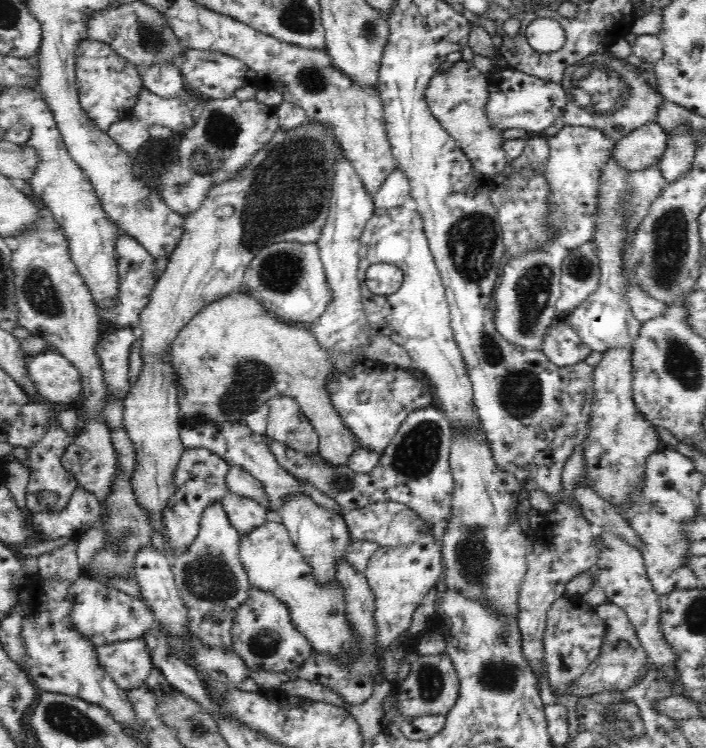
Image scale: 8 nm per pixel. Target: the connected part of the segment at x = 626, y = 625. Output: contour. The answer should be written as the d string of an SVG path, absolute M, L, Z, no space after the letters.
M608 602L600 604L594 609L600 620L604 621L606 625L606 635L597 658L590 663L586 672L579 676L578 680L574 680L574 684L570 684L570 694L575 694L578 697L590 697L594 694L604 694L604 692L628 690L638 680L642 680L646 670L648 670L646 662L649 658L646 649L641 646L638 634L626 611Z

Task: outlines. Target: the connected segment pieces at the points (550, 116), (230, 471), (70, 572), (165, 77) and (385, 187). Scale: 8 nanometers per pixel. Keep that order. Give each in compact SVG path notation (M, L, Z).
M496 68L487 75L488 102L485 113L492 128L508 130L520 128L531 135L540 135L546 128L550 128L556 120L563 118L568 102L567 92L562 84L543 81L516 69Z
M228 466L224 482L227 490L231 493L252 498L254 503L258 503L258 505L262 505L264 509L268 510L270 518L276 519L275 516L272 516L266 489L264 489L262 483L257 478L254 478L252 474L244 470L241 466Z
M72 540L62 548L54 548L38 557L40 576L44 578L58 576L71 583L81 577L83 569L78 561L77 543L76 540Z
M175 64L140 66L138 72L143 87L162 98L174 98L187 87L181 74L181 67Z
M396 168L373 194L375 209L404 205L411 198L410 189L408 177L399 168Z

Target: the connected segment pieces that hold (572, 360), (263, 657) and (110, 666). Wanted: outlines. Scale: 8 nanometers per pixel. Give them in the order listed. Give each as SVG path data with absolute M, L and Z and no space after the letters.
M565 318L550 326L544 335L541 351L558 366L578 364L593 351L581 341L578 333Z
M251 586L246 600L238 607L232 628L233 649L251 670L299 672L312 649L308 639L298 632L291 620L290 609L271 592Z
M145 638L124 640L95 647L100 667L122 689L139 687L153 667Z

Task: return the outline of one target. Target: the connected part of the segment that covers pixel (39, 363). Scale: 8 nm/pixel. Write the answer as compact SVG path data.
M49 349L27 361L28 375L40 397L56 406L80 400L82 381L79 370L62 354Z

